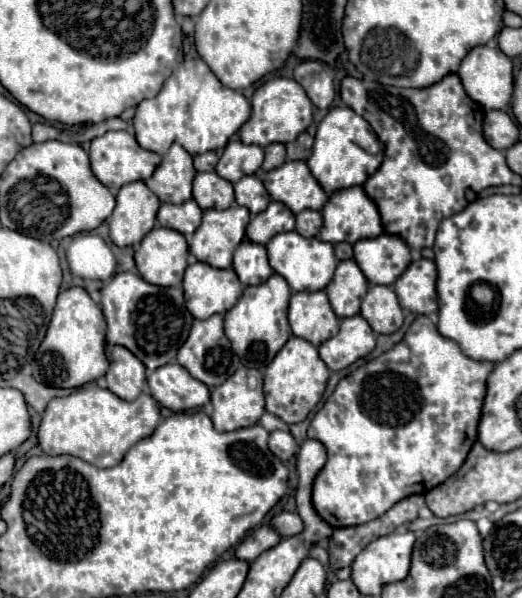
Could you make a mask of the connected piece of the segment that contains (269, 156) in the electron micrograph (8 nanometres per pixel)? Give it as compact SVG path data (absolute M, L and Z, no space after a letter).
M270 144L264 148L266 152L266 158L264 158L264 164L262 164L262 170L272 170L272 168L278 168L282 162L286 162L286 148L284 144Z

